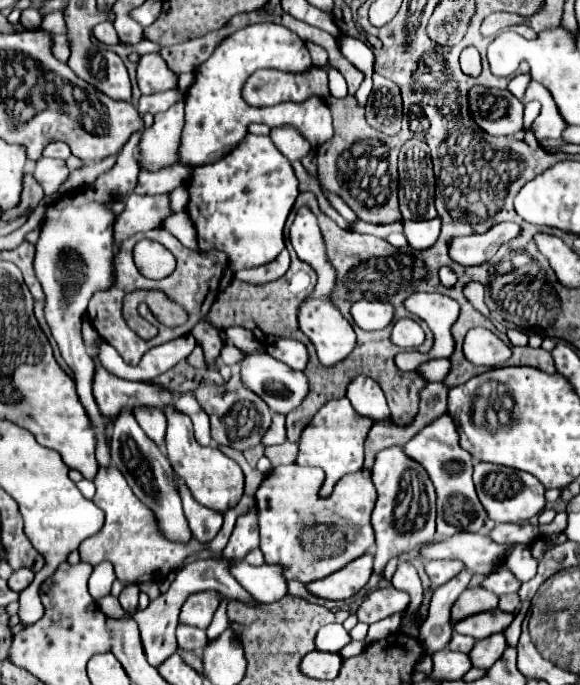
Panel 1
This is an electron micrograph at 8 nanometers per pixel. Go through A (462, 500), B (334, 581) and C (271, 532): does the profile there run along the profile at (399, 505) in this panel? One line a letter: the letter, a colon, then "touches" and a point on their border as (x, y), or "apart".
A: touches (427, 475)
B: touches (373, 562)
C: touches (372, 511)

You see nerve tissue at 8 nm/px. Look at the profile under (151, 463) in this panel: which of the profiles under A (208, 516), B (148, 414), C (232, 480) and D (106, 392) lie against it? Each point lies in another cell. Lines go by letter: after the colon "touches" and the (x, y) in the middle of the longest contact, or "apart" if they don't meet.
A: touches (182, 508)
B: touches (146, 434)
C: touches (170, 465)
D: touches (122, 411)

